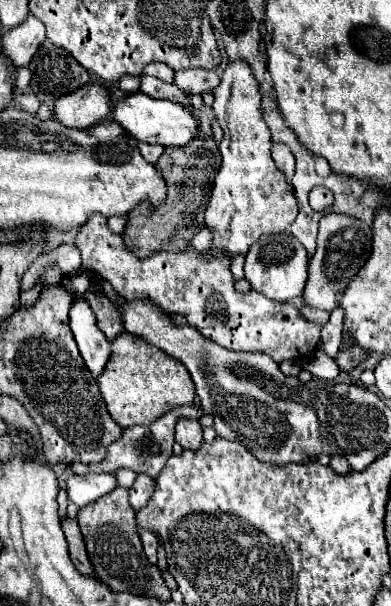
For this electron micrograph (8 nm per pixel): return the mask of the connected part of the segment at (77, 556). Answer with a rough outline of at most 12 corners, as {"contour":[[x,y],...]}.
{"contour":[[64,520],[70,560],[80,574],[90,578],[94,568],[76,520]]}

